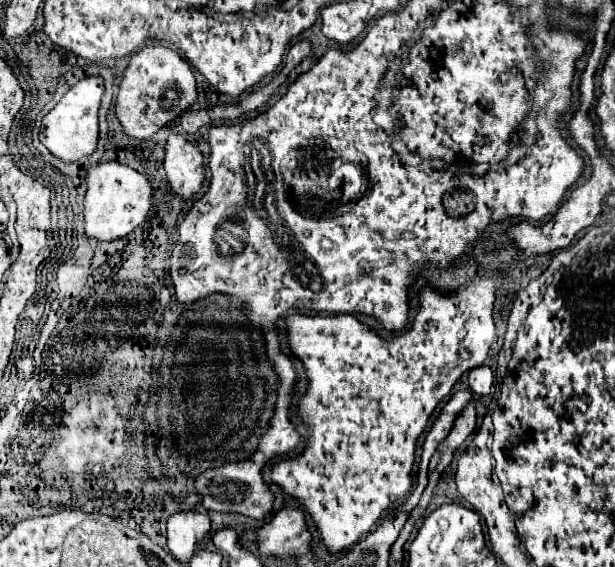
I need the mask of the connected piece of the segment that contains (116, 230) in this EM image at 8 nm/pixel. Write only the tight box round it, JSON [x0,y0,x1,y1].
[85,163,151,241]

